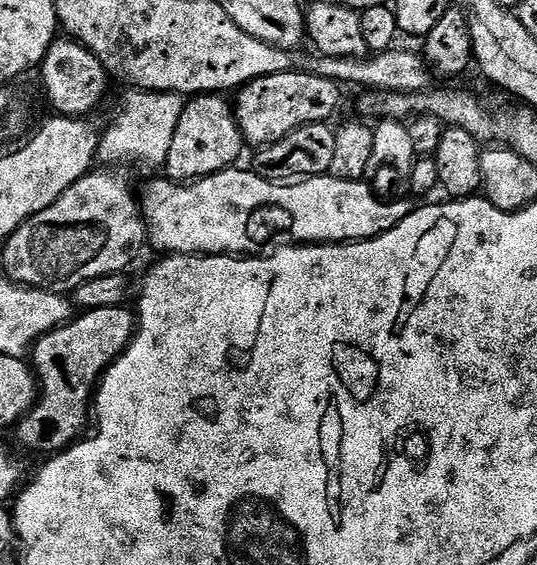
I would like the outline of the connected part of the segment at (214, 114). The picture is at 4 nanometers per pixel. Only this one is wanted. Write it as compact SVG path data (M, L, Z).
M201 94L185 103L171 139L169 153L162 165L167 179L173 182L191 182L204 176L213 176L233 167L246 149L246 141L236 121L236 110L223 95Z

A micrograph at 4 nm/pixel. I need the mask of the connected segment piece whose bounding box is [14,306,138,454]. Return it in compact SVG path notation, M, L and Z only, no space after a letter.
M117 306L115 308L90 308L81 311L79 314L73 315L72 319L68 321L67 324L62 325L61 328L56 328L53 332L48 332L44 335L41 340L36 341L32 346L30 353L30 364L36 373L36 378L38 381L38 395L36 398L35 406L27 412L21 420L17 422L14 426L14 433L16 432L16 440L25 448L28 452L48 452L44 454L55 454L58 452L63 452L65 448L72 447L77 440L81 439L85 435L84 427L89 427L90 424L90 409L94 404L94 393L100 383L101 376L104 375L104 371L108 369L113 362L116 361L119 356L123 354L125 350L128 349L128 344L132 341L132 337L136 335L136 330L138 327L137 317L128 309L128 306Z

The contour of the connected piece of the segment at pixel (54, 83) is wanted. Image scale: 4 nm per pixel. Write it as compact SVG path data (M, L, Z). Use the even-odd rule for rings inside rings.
M57 38L52 41L40 64L38 75L44 83L44 92L52 103L51 111L61 116L91 117L91 112L103 102L108 84L110 85L110 77L102 62L98 62L90 49L71 38Z

